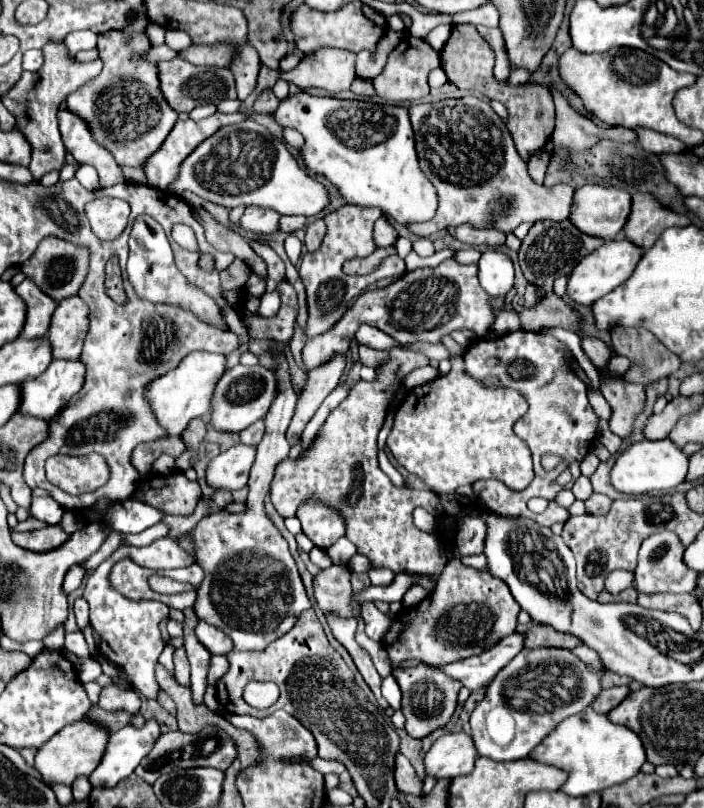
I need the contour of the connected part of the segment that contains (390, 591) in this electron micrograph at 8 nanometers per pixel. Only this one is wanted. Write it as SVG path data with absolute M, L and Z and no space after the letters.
M399 573L389 587L369 587L361 595L351 595L351 597L357 599L357 601L361 601L361 599L379 599L379 601L385 601L385 603L399 603L403 599L405 591L411 587L411 583L413 583L411 577Z

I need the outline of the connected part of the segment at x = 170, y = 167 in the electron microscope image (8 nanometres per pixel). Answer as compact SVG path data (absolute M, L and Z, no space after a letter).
M215 113L203 121L179 119L173 131L169 133L167 141L163 141L163 147L159 149L159 153L155 153L151 161L147 161L147 173L145 173L147 185L159 191L165 191L165 187L177 177L179 161L183 161L183 157L187 157L187 153L191 153L191 149L195 149L199 141L203 141L207 135L215 133L217 129L231 123L239 123L243 119L245 119L243 113L233 113L233 115Z

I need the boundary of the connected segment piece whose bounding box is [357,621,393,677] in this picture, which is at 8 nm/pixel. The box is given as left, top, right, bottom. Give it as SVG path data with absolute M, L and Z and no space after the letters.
M359 621L359 627L357 627L357 643L361 647L365 647L373 659L373 665L377 669L377 673L381 677L387 677L393 673L393 667L391 667L391 661L389 661L389 655L385 651L385 647L377 641L371 641L367 635L365 635L365 629L363 629L363 621Z

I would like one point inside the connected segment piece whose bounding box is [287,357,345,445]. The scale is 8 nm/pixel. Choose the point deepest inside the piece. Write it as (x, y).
(322, 381)

